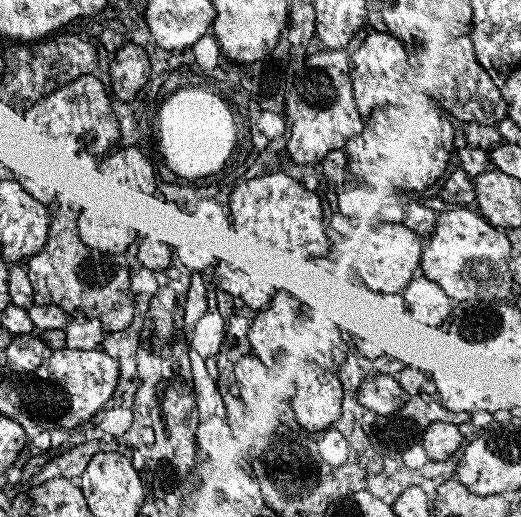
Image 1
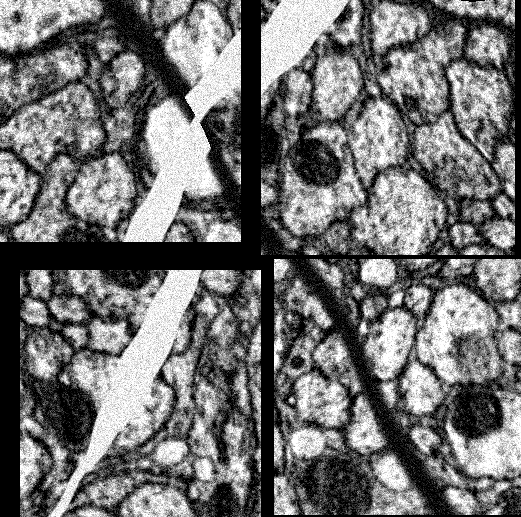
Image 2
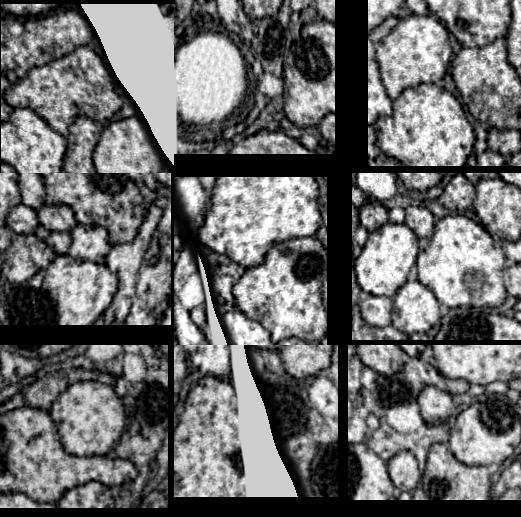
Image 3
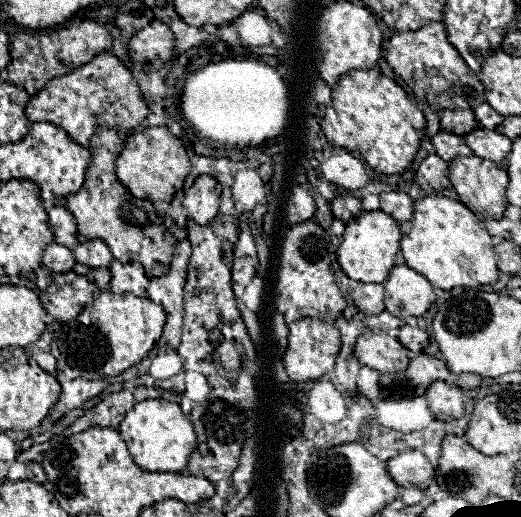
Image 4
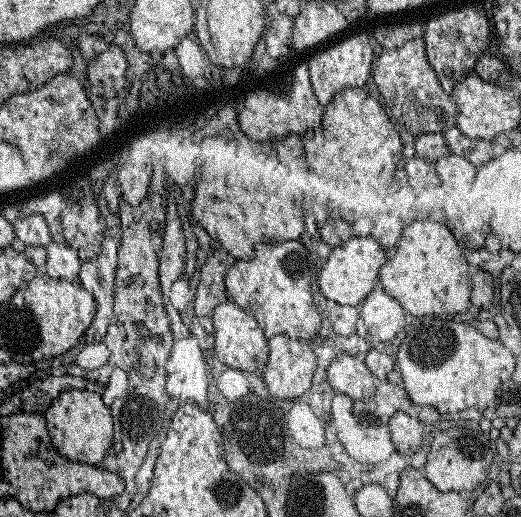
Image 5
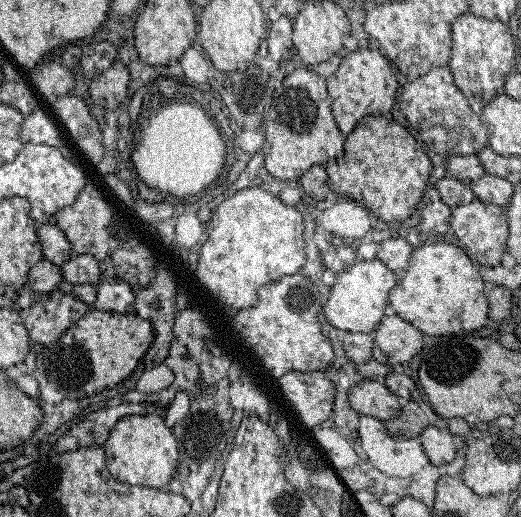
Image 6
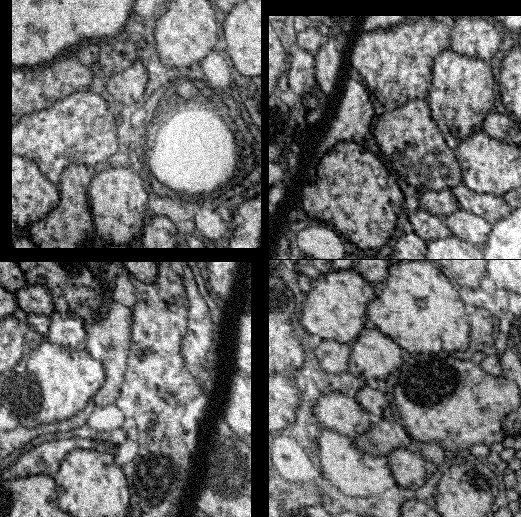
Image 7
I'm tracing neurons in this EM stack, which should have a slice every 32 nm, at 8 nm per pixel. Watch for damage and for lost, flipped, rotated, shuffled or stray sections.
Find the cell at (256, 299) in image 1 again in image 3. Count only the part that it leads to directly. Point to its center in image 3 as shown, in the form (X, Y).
(266, 202)

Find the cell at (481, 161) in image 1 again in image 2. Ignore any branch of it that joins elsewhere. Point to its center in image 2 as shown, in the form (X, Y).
(462, 235)

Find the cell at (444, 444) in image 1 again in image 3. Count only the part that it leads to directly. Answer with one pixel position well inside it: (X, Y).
(436, 406)

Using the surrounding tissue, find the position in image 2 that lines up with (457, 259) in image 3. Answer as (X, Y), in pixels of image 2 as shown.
(452, 329)

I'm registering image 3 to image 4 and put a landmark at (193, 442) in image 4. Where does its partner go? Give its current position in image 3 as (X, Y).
(124, 425)

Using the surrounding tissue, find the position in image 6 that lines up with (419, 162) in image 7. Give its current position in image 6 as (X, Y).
(446, 129)

